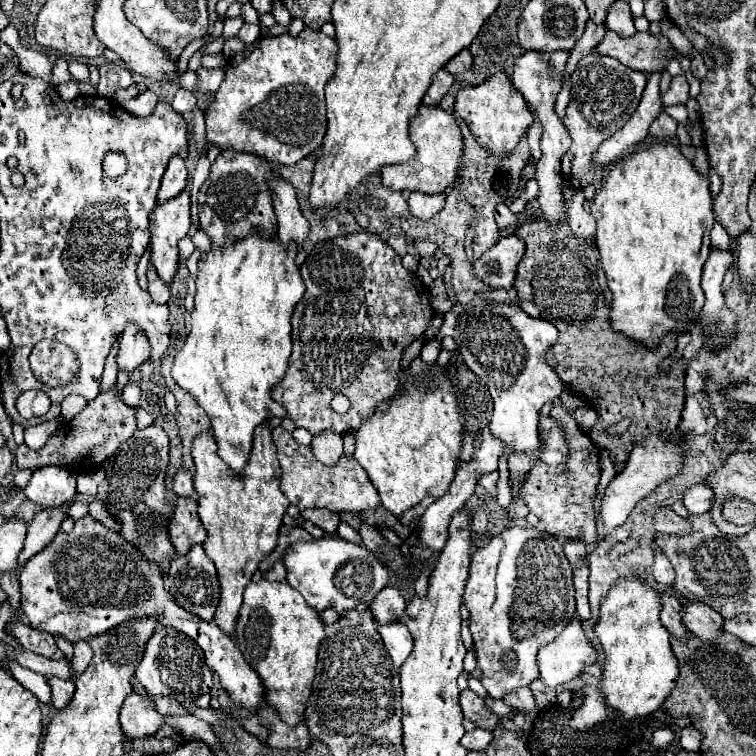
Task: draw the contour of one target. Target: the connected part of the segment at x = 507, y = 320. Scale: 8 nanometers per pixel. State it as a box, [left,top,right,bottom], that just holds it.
[438,298,564,452]

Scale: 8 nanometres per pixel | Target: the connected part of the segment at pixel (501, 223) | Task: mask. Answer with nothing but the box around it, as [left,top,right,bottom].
[494,204,516,230]

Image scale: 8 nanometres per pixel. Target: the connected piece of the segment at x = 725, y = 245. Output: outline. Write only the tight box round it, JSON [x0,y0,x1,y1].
[710,222,730,250]

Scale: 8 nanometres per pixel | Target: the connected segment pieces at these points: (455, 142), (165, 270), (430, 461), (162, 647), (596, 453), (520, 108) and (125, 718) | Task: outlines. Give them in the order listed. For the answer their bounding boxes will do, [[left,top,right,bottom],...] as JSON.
[[382,106,464,194],[150,186,190,284],[354,358,464,516],[136,626,212,702],[518,407,600,542],[454,72,532,154],[120,692,164,738]]

